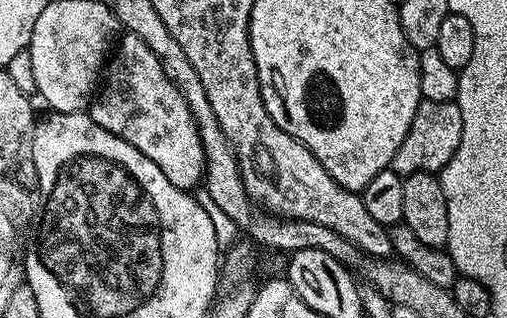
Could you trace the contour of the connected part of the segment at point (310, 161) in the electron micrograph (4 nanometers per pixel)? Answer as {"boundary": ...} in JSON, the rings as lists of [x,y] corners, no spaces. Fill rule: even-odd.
{"boundary":[[[170,22],[168,32],[172,32],[176,44],[184,48],[184,56],[196,68],[196,76],[200,76],[200,84],[204,84],[204,92],[208,96],[208,104],[212,104],[212,112],[230,142],[230,149],[238,159],[238,171],[242,173],[244,194],[258,206],[263,206],[270,216],[282,220],[308,220],[312,224],[324,224],[324,228],[332,228],[332,232],[340,232],[344,240],[352,240],[352,244],[367,250],[370,254],[385,257],[391,253],[390,236],[387,229],[368,216],[368,208],[364,208],[361,197],[353,190],[345,190],[340,183],[328,176],[326,169],[316,160],[316,156],[300,140],[296,140],[288,132],[284,132],[272,120],[268,108],[262,99],[262,89],[258,83],[258,69],[254,53],[250,47],[250,22]]]}

